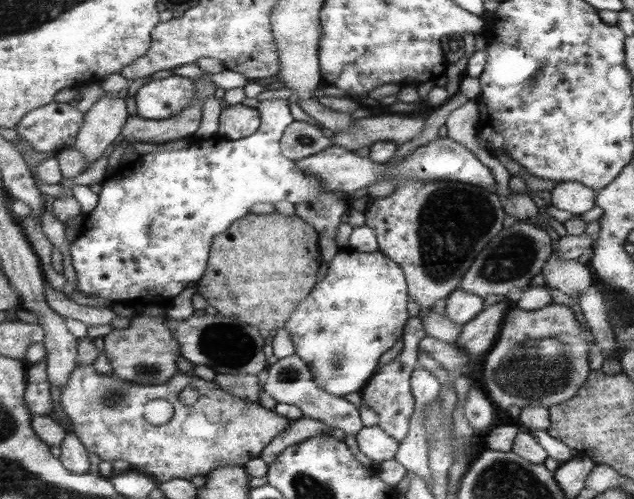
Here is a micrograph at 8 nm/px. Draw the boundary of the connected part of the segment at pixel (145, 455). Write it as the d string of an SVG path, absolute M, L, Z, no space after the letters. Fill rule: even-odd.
M77 365L69 375L69 382L61 388L59 404L71 421L74 433L89 453L93 452L101 461L110 463L125 460L133 465L132 469L135 472L144 473L157 483L169 482L177 478L194 481L198 476L208 476L221 465L244 466L249 460L257 459L264 448L293 423L289 417L263 408L260 404L245 402L241 398L219 390L213 381L195 378L195 375L187 376L179 371L167 384L141 386L141 384L131 384L127 380L121 380L115 374L109 376L97 373L92 365L87 368ZM185 386L193 386L199 392L199 399L191 406L177 402L177 396ZM154 399L167 400L173 404L173 420L169 424L155 426L143 418L145 404Z

